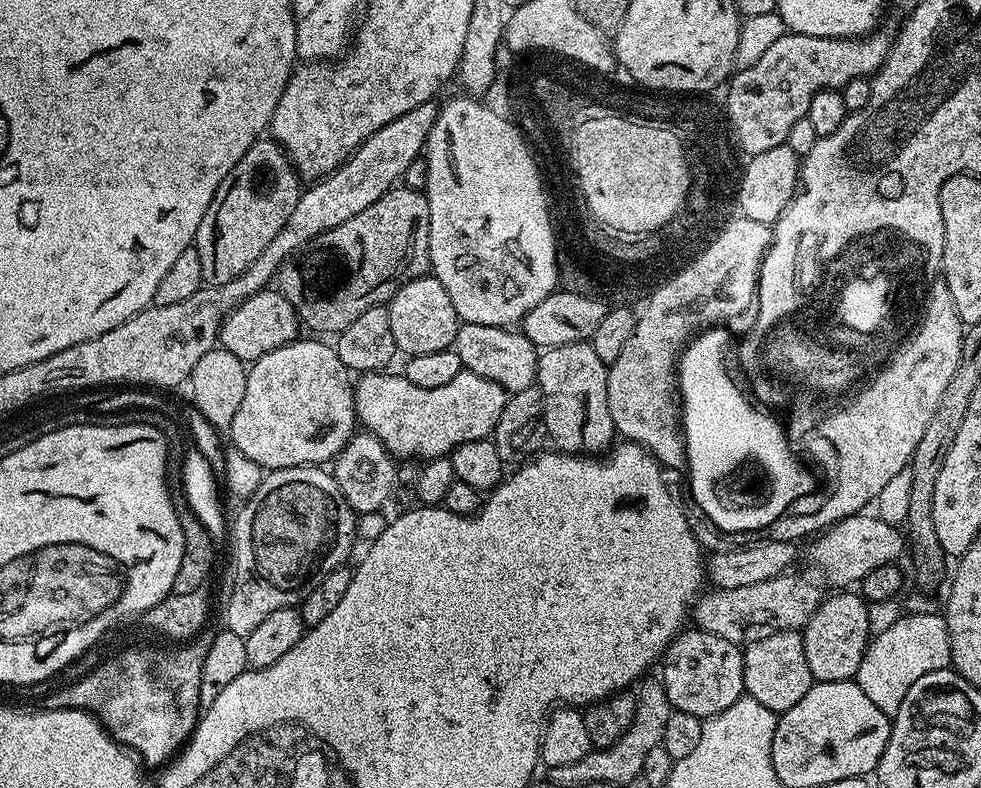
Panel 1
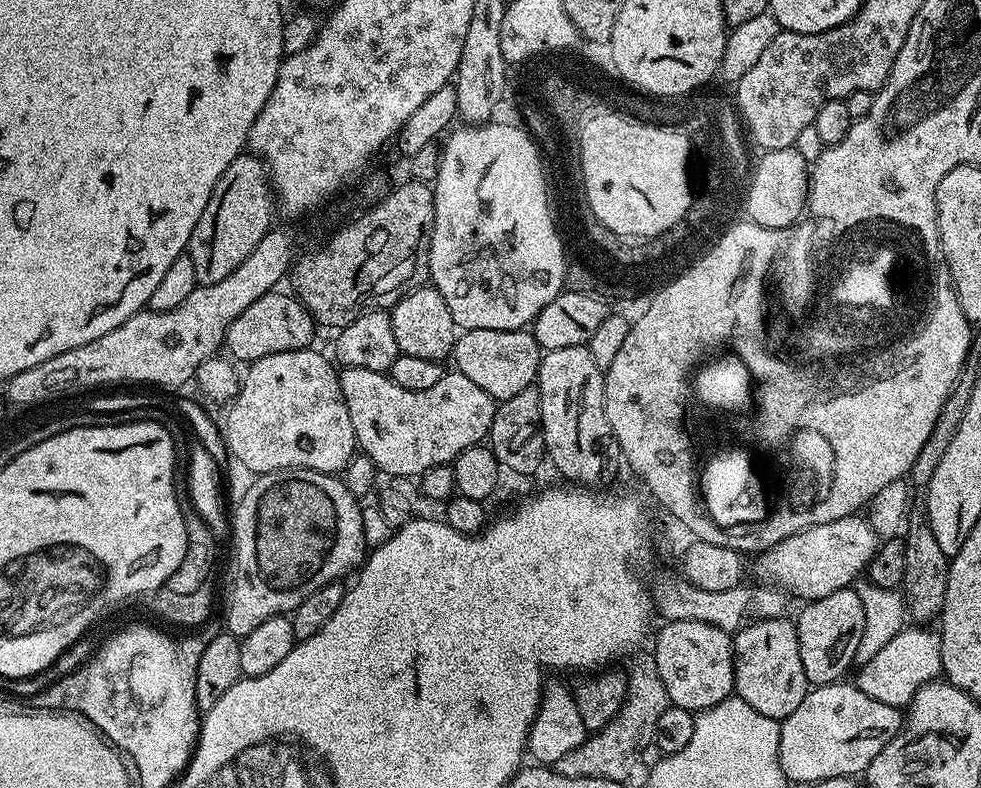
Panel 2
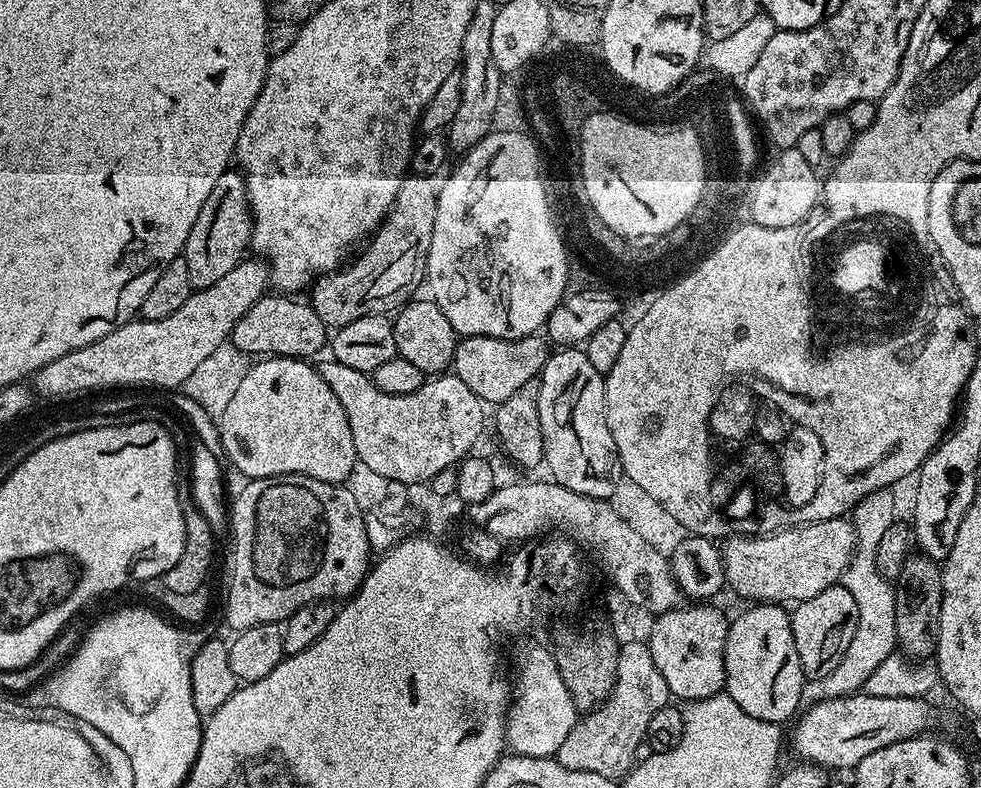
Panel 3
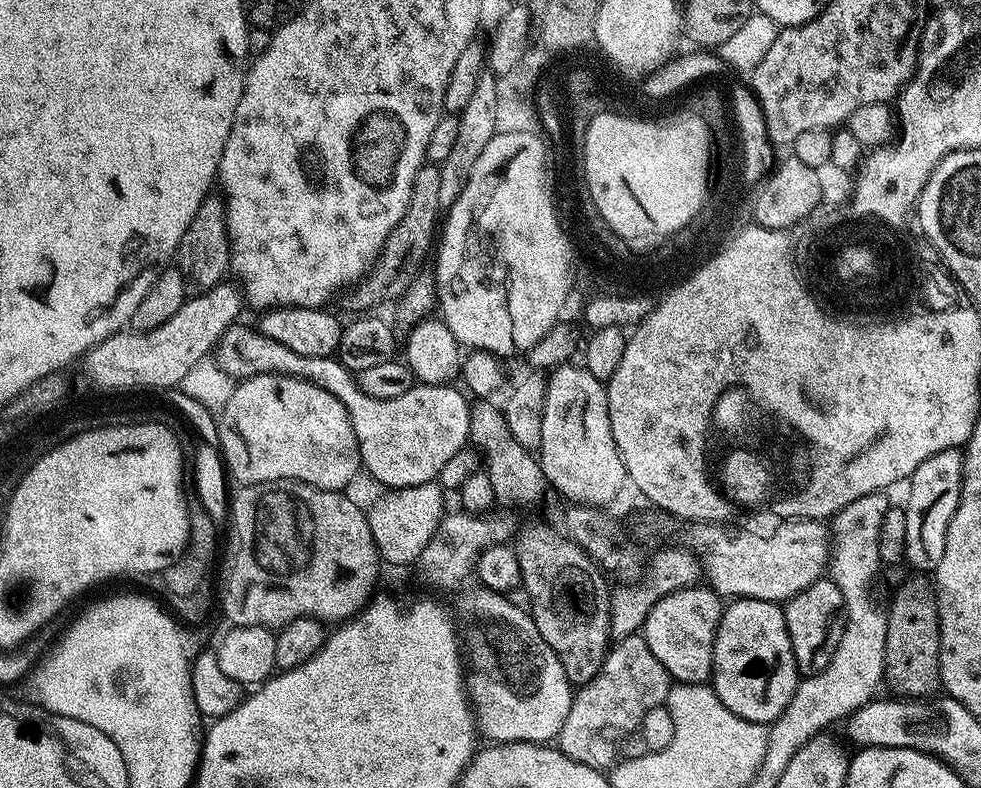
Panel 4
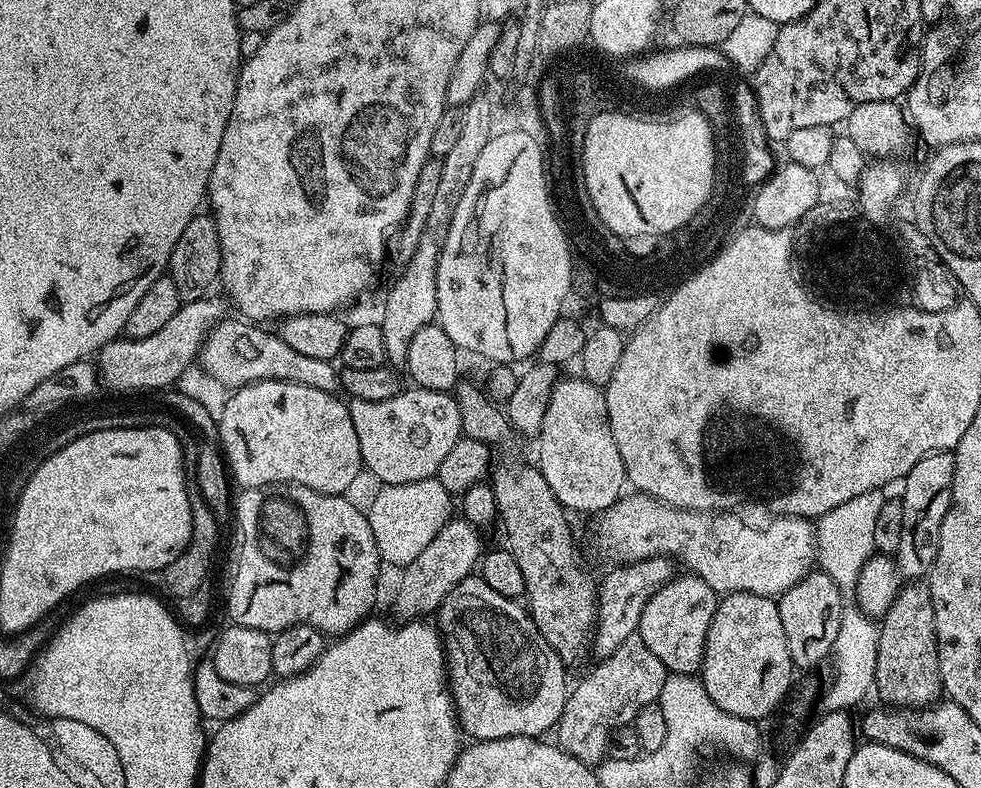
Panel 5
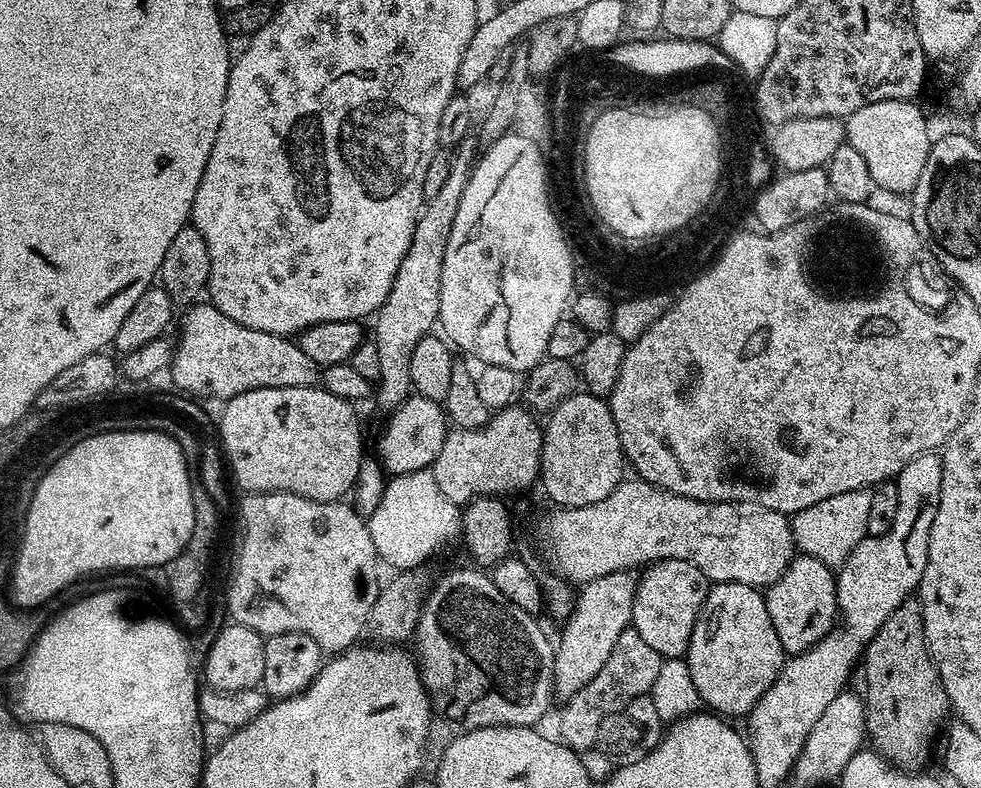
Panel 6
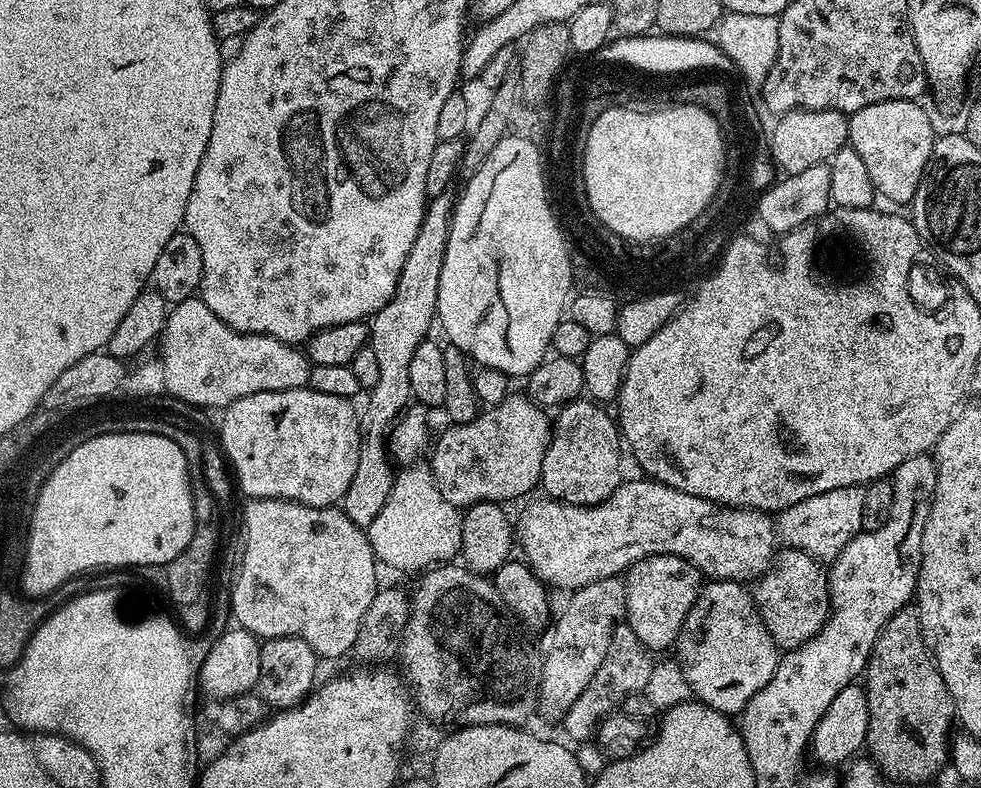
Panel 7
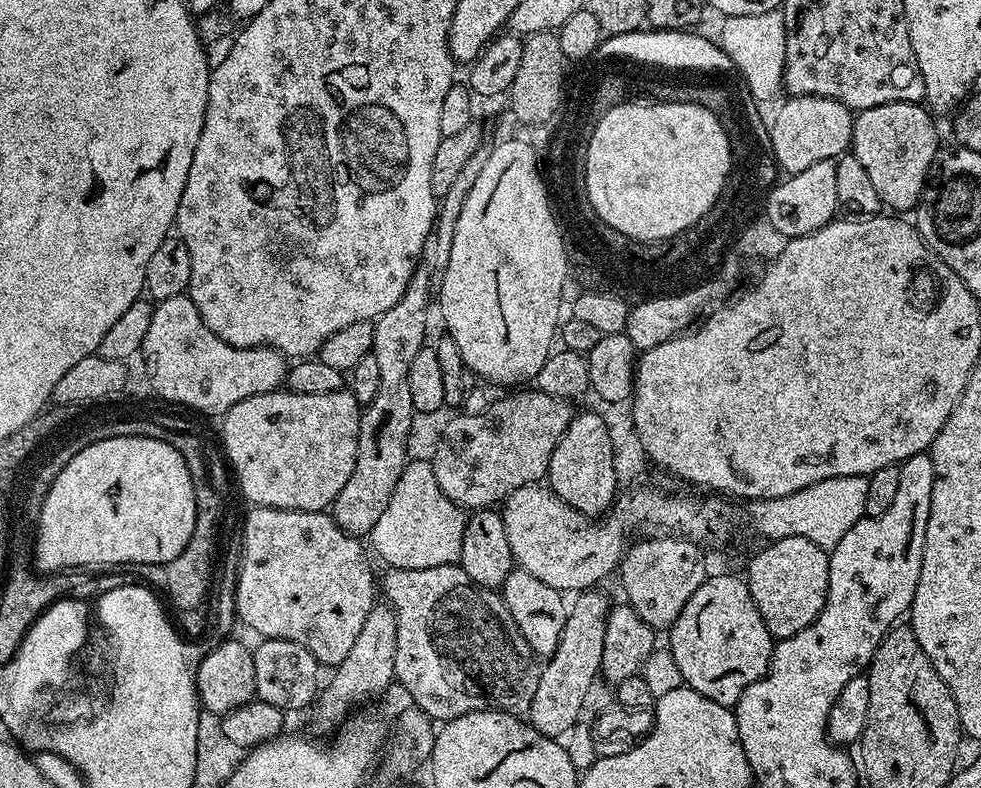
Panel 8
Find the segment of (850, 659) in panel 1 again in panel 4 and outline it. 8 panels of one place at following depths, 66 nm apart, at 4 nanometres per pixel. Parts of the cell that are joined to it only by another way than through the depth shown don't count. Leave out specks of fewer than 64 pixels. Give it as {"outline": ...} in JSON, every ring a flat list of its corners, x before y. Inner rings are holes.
{"outline":[[821,578,787,601,783,610,797,670,804,678,817,676,826,670,826,666,830,666,830,658,834,658,834,650,838,650,838,642,842,642,846,623,842,590,838,590,832,579]]}

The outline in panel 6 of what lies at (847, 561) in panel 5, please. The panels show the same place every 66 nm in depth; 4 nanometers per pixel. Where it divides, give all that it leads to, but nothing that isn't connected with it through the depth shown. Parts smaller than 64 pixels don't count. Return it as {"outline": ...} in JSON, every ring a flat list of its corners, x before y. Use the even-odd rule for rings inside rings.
{"outline":[[867,488,850,490,846,494,834,494,834,498,824,498,814,506,806,506,791,517,794,544,803,555,818,558,833,570,839,569,846,558,868,535,866,518,870,518,871,491]]}

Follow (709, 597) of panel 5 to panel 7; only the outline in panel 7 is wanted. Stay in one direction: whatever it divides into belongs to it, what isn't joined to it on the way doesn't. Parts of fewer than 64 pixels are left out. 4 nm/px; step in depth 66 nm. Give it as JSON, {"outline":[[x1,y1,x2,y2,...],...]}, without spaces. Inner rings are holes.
{"outline":[[663,554,660,556,648,556,632,565,623,577,624,582,624,611,626,622,638,634,638,638,649,650,656,648,671,649,682,630,682,622,686,622,686,614,690,614,690,606,694,606,696,596,702,587,702,573,699,568,684,560,681,556]]}

